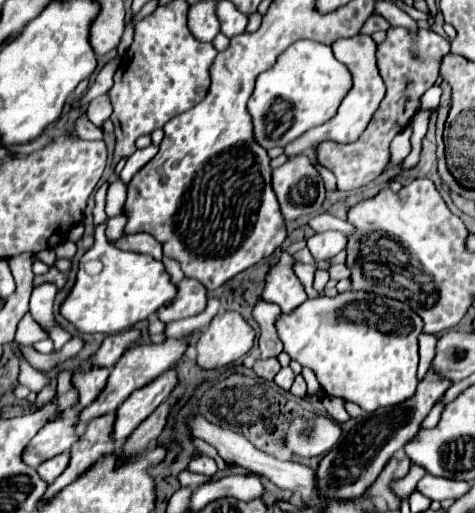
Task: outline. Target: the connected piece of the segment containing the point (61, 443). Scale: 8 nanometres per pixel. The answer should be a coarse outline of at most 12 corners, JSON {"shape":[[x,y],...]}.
{"shape":[[73,420],[49,422],[27,444],[23,462],[37,468],[69,450]]}

